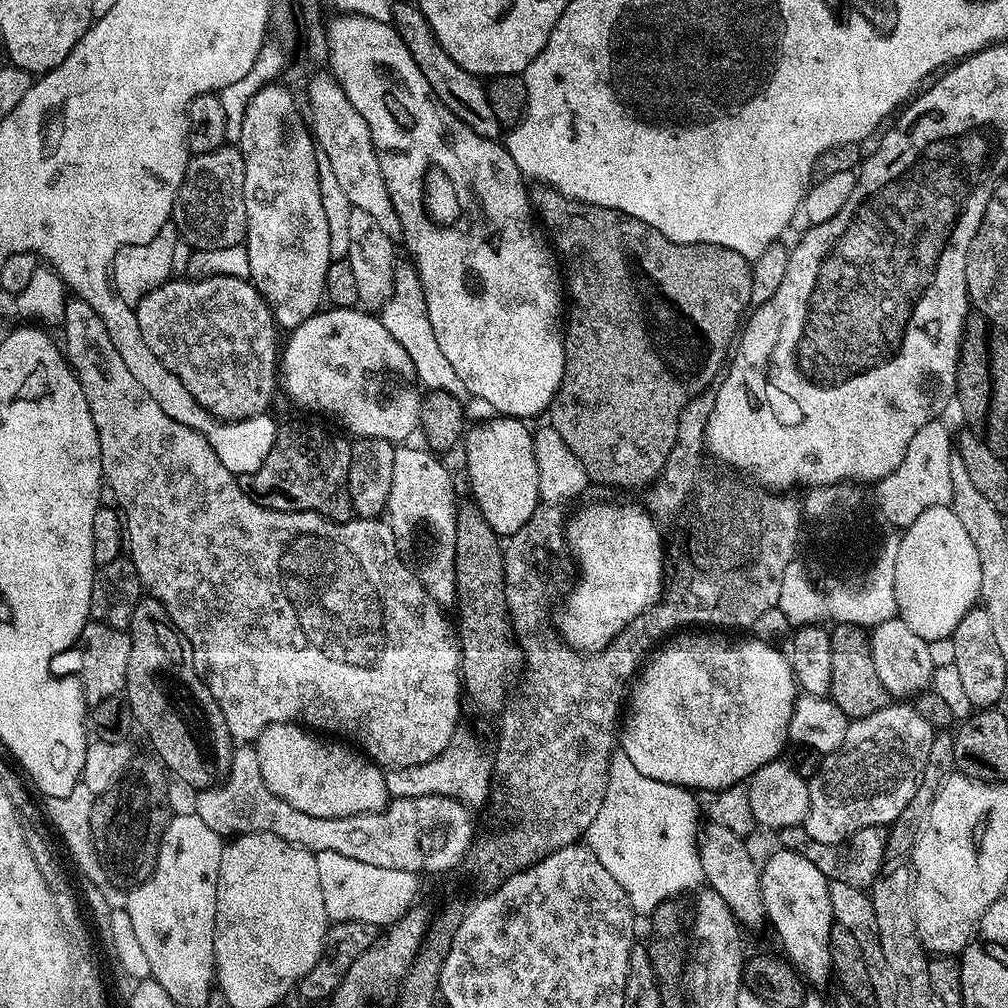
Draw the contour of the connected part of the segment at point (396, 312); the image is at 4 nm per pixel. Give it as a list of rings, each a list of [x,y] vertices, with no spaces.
[[[397,263],[392,296],[383,308],[379,309],[378,319],[384,323],[388,333],[400,343],[400,351],[412,364],[417,381],[428,392],[449,392],[450,395],[459,398],[465,395],[458,374],[454,374],[454,366],[450,366],[450,362],[446,362],[446,357],[442,355],[442,350],[438,350],[438,341],[434,339],[434,330],[430,330],[430,318],[426,314],[424,291],[411,263]]]

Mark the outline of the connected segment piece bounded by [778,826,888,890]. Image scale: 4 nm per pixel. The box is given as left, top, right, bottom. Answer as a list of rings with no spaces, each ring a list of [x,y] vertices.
[[[803,826],[779,829],[779,847],[802,854],[826,874],[830,882],[846,882],[846,886],[869,889],[880,872],[884,861],[885,846],[888,841],[888,831],[885,827],[864,827],[856,831],[841,844],[827,844],[817,840],[809,840],[808,831]]]

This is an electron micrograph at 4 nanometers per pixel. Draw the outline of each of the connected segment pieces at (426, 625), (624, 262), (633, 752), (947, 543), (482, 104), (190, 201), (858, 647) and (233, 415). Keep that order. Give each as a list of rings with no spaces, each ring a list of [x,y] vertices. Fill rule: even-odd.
[[[79,298],[69,299],[64,305],[63,328],[62,351],[76,371],[82,394],[86,394],[86,406],[90,406],[90,418],[94,418],[94,430],[98,430],[104,480],[106,487],[114,490],[115,507],[124,521],[127,555],[134,562],[134,570],[138,570],[143,591],[151,599],[162,602],[174,626],[190,642],[196,672],[204,679],[210,694],[214,694],[214,702],[218,702],[222,718],[226,718],[233,741],[254,742],[271,724],[298,724],[351,742],[369,760],[385,769],[418,766],[441,756],[458,732],[460,696],[462,700],[460,650],[453,629],[452,632],[448,629],[445,609],[428,595],[420,579],[400,557],[391,526],[380,518],[353,518],[339,524],[316,512],[279,512],[254,502],[240,487],[238,477],[218,462],[218,456],[203,434],[190,430],[190,426],[182,426],[182,422],[174,422],[132,377],[118,350],[114,350],[114,342],[110,342],[102,318],[94,314],[94,304]]]
[[[547,186],[533,187],[530,199],[533,209],[538,213],[539,223],[550,237],[550,243],[562,265],[568,303],[564,330],[564,373],[550,405],[550,426],[558,430],[558,434],[562,434],[562,442],[566,442],[566,446],[570,446],[570,451],[574,453],[574,458],[582,462],[593,485],[605,484],[608,488],[644,488],[647,484],[654,483],[659,476],[661,479],[666,458],[670,458],[670,450],[674,450],[674,442],[678,438],[678,418],[682,410],[694,397],[709,391],[717,383],[729,359],[730,349],[742,328],[742,317],[751,305],[752,264],[742,254],[722,246],[679,244],[666,238],[658,229],[646,226],[646,222],[635,220],[623,212],[583,204],[582,201]]]
[[[684,630],[663,641],[647,657],[638,679],[631,685],[630,695],[626,700],[626,711],[622,716],[622,727],[618,732],[619,747],[626,757],[634,762],[634,767],[640,774],[657,779],[658,782],[676,784],[689,790],[714,792],[721,791],[723,788],[734,787],[736,784],[743,784],[751,780],[753,774],[762,766],[770,763],[771,760],[781,759],[782,753],[780,751],[783,750],[784,744],[789,743],[790,714],[794,710],[798,695],[796,680],[792,676],[792,667],[788,657],[781,649],[779,652],[774,645],[767,644],[764,640],[736,640],[731,644],[730,641],[723,640],[720,636],[723,635],[713,634],[708,630]]]
[[[951,507],[928,509],[911,526],[903,529],[897,565],[894,566],[894,594],[897,595],[899,619],[904,620],[918,638],[929,642],[947,641],[958,622],[966,618],[970,609],[977,607],[981,586],[982,566],[978,566],[978,550],[974,550],[966,526],[958,522],[958,514],[954,514]]]
[[[393,3],[390,23],[402,38],[402,42],[406,42],[406,50],[410,50],[410,58],[414,58],[414,63],[417,64],[418,70],[422,70],[426,82],[430,82],[430,90],[434,90],[434,94],[441,102],[459,120],[466,122],[466,126],[470,126],[470,130],[474,130],[474,134],[487,140],[499,141],[502,136],[502,125],[494,116],[494,106],[490,106],[485,81],[481,77],[462,70],[462,66],[458,66],[454,62],[454,58],[450,58],[450,54],[446,54],[446,50],[442,50],[442,46],[434,38],[434,30],[430,30],[430,22],[426,22],[419,7],[415,3]]]
[[[240,151],[232,152],[232,160],[225,154],[198,154],[189,159],[182,186],[174,198],[171,223],[176,226],[176,235],[192,250],[215,250],[245,243],[248,234],[246,198],[244,197],[244,159]]]
[[[837,624],[832,638],[834,654],[834,674],[830,684],[830,698],[848,716],[849,721],[861,720],[870,714],[878,714],[890,703],[886,686],[878,679],[878,670],[874,670],[872,642],[869,633],[863,627],[852,624]]]
[[[236,277],[170,278],[165,284],[146,293],[134,307],[138,318],[138,330],[142,330],[142,338],[146,338],[146,346],[150,346],[150,350],[154,350],[158,362],[162,362],[162,366],[166,366],[166,370],[170,370],[174,374],[178,374],[178,378],[182,378],[182,386],[186,386],[186,390],[190,390],[190,394],[194,394],[198,406],[202,406],[218,420],[245,420],[265,415],[269,411],[272,395],[278,392],[278,340],[276,344],[275,334],[278,332],[278,325],[273,320],[272,312],[262,298],[262,294],[258,294],[258,290],[251,282]]]

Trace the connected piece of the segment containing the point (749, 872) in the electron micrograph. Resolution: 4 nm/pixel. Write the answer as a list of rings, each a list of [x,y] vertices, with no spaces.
[[[708,822],[699,829],[698,845],[703,883],[724,899],[742,926],[747,929],[765,927],[764,903],[760,897],[760,868],[747,854],[745,837]]]

